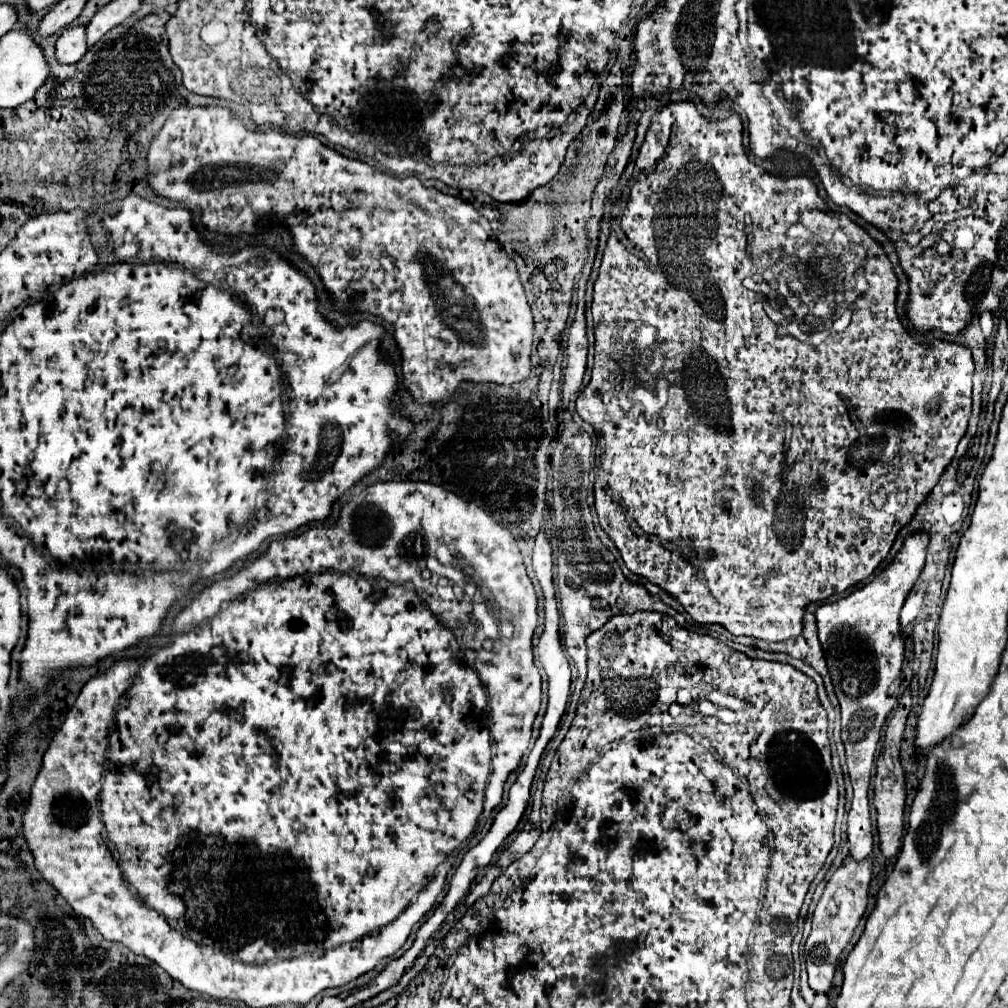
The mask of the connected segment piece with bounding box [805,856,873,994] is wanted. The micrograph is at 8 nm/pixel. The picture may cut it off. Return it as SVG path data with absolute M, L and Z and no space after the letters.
M871 856L863 862L855 862L853 858L847 858L843 866L833 874L833 878L827 882L825 892L813 912L813 930L805 942L805 964L809 974L809 986L817 994L827 994L831 990L833 974L837 960L845 946L849 944L859 920L865 914L867 908L867 890L871 882Z

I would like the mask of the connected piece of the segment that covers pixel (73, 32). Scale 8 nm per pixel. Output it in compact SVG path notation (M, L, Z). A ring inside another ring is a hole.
M85 26L79 28L65 28L55 44L55 58L61 64L73 64L79 62L81 56L85 56Z

